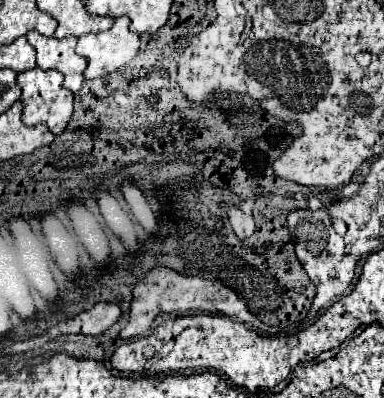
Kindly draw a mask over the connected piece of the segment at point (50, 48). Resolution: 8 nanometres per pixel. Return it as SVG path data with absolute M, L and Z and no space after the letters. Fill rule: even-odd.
M30 31L28 35L30 45L38 53L38 67L42 69L56 69L64 75L64 87L70 89L72 93L78 93L82 83L84 83L84 69L86 69L86 59L76 55L76 37L46 37L36 31Z

